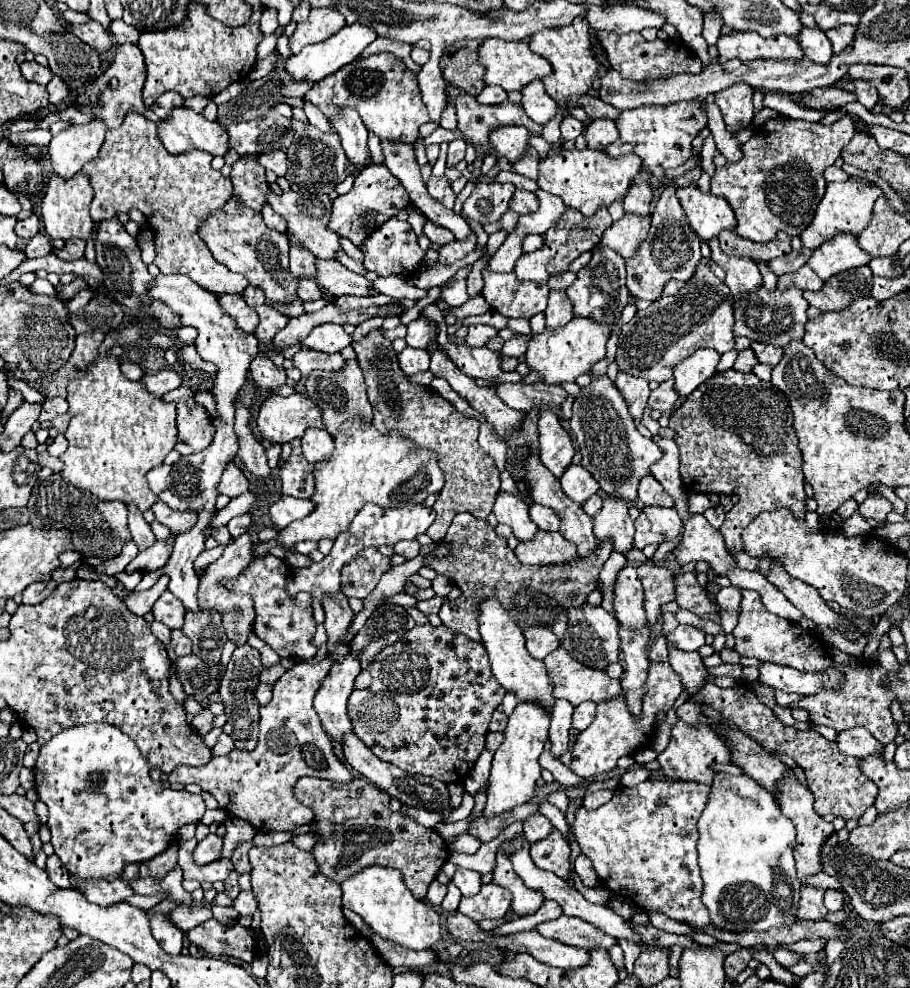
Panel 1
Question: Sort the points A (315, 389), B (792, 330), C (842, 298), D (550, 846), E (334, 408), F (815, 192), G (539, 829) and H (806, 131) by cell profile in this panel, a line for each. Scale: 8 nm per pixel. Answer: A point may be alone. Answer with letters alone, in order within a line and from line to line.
A E
B
C
D
F H
G

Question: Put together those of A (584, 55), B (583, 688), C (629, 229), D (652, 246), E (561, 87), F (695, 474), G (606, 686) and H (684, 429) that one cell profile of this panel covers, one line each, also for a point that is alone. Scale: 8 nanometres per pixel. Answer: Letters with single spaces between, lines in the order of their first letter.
A E
B G
C
D
F H

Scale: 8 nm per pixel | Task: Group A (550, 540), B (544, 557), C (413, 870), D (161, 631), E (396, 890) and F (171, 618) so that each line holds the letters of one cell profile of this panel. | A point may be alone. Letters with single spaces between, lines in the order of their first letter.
A B
C
D
E
F

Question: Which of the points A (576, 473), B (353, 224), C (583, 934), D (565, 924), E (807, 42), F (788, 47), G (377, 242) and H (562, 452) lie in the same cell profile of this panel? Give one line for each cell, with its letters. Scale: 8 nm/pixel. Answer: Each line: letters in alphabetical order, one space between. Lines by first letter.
A
B
C D
E
F
G
H

